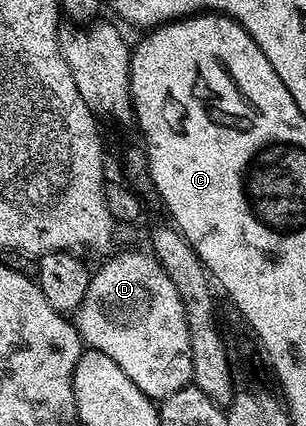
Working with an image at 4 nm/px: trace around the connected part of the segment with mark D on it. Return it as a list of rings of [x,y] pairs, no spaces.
[[[125,250],[122,254],[114,253],[112,256],[106,257],[105,262],[98,270],[92,271],[89,287],[87,288],[87,296],[83,296],[83,304],[79,304],[79,308],[75,311],[75,325],[78,334],[81,335],[81,341],[88,349],[98,350],[107,356],[111,356],[111,360],[115,360],[115,364],[119,364],[119,368],[123,368],[123,372],[127,372],[127,376],[131,376],[133,383],[144,392],[147,397],[154,400],[160,400],[171,396],[171,392],[179,392],[179,388],[190,385],[193,380],[193,365],[191,364],[191,340],[189,339],[189,329],[187,328],[187,320],[185,319],[185,305],[179,296],[179,292],[175,288],[175,284],[171,282],[171,276],[167,276],[167,272],[161,267],[158,258],[153,257],[152,253],[141,250]]]

